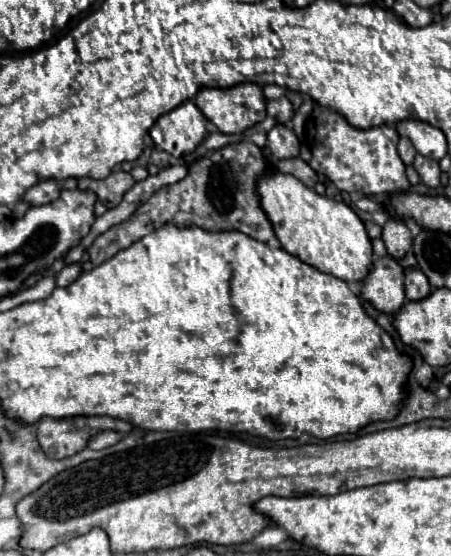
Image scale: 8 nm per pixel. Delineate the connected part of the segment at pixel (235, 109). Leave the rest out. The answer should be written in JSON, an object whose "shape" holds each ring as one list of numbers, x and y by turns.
{"shape":[[243,82,233,88,203,88,195,96,195,106,211,120,223,134,241,134,253,124,261,122,265,116,265,96,257,84]]}

